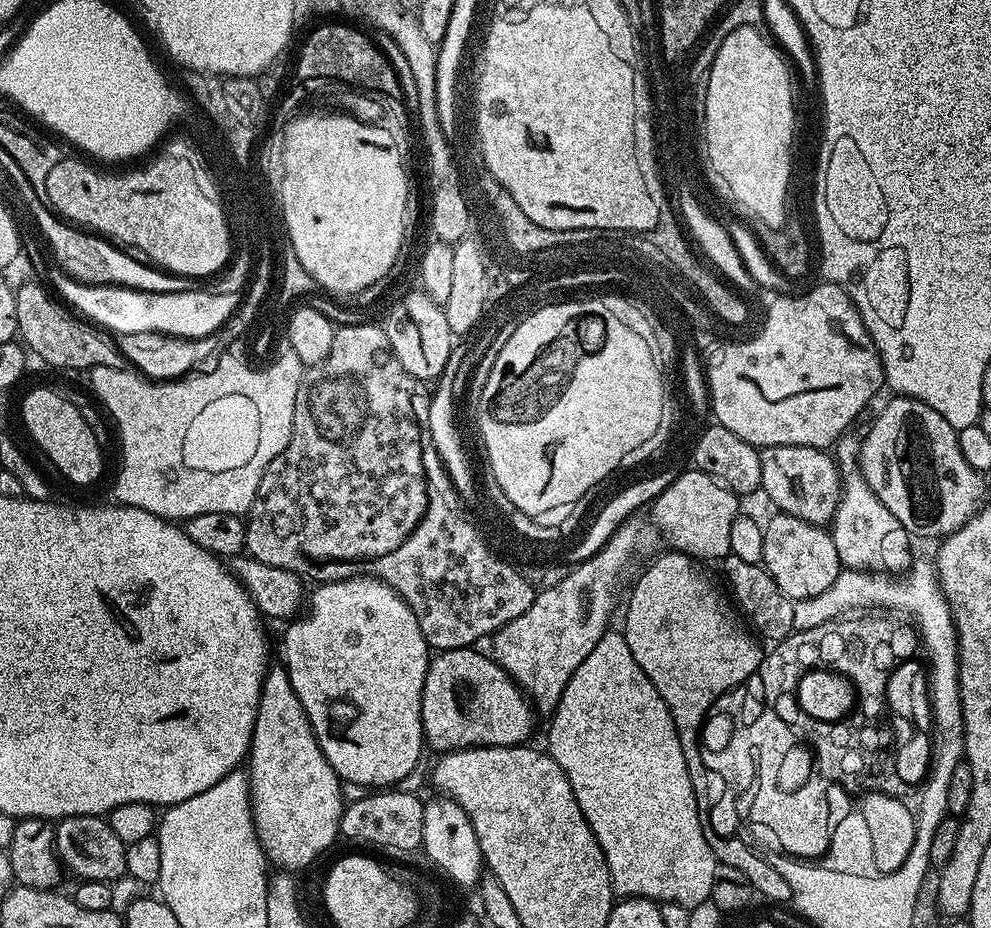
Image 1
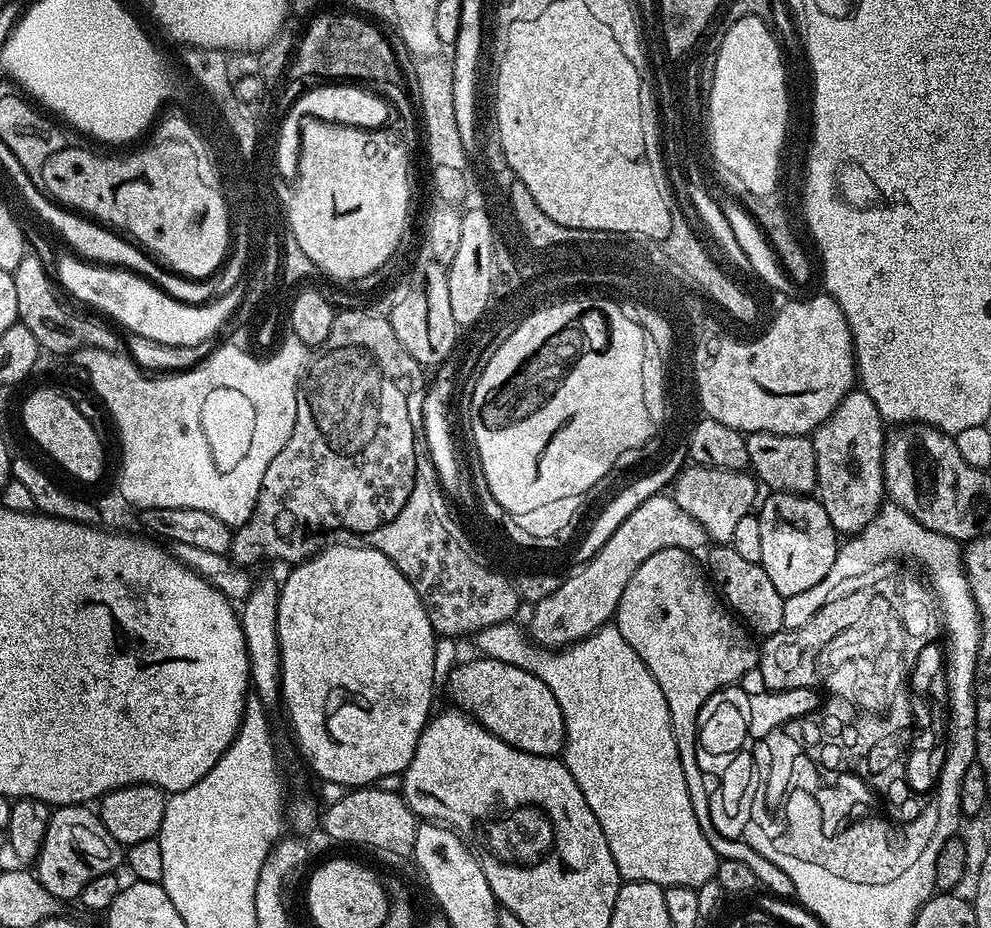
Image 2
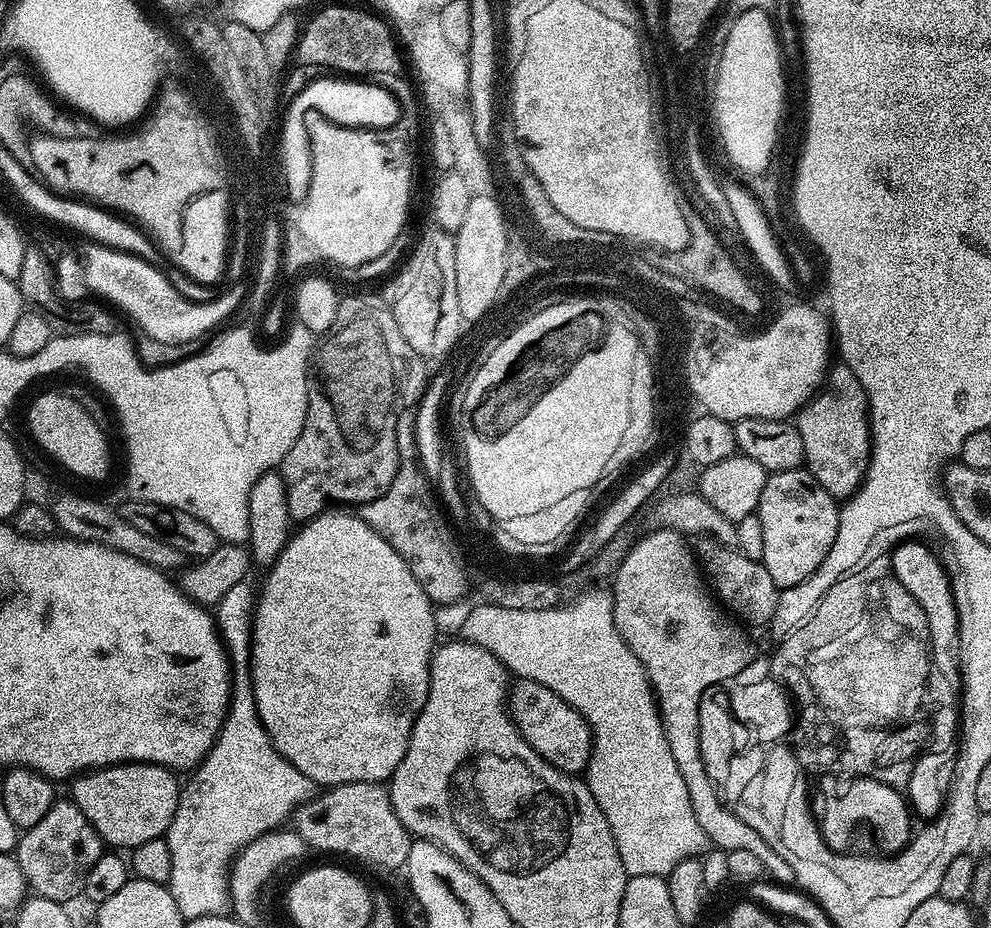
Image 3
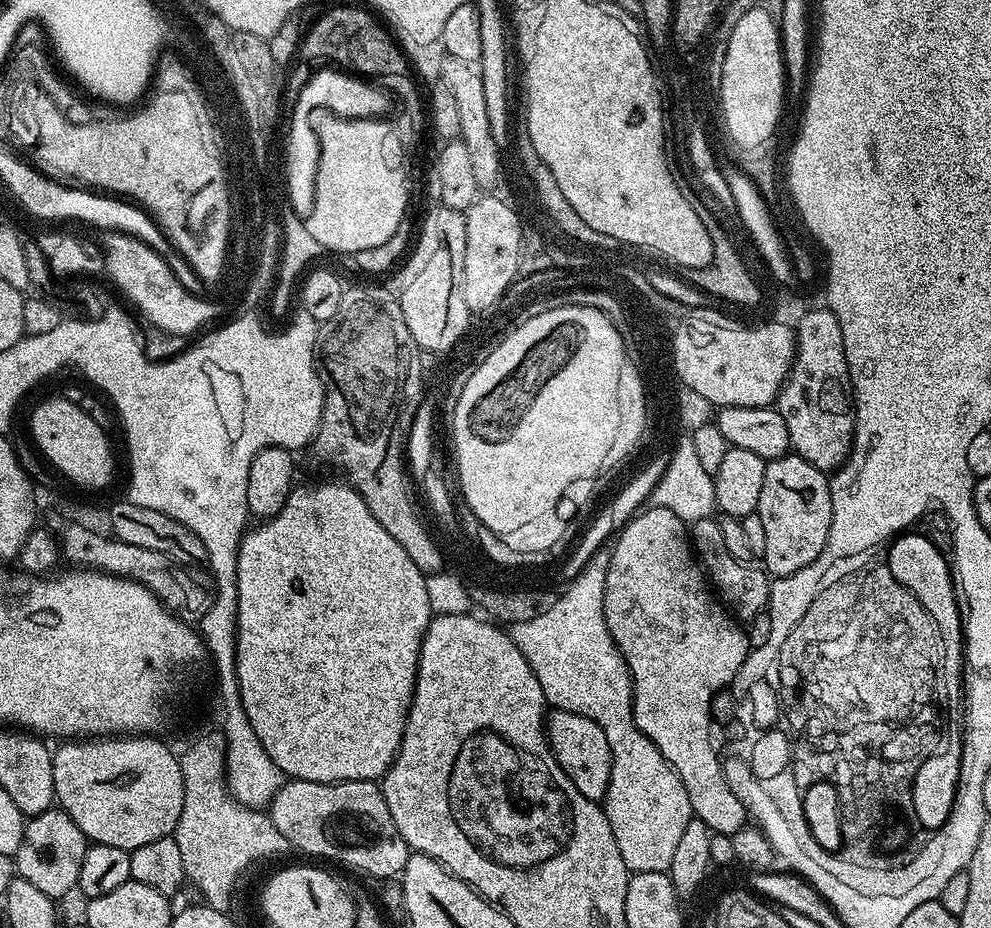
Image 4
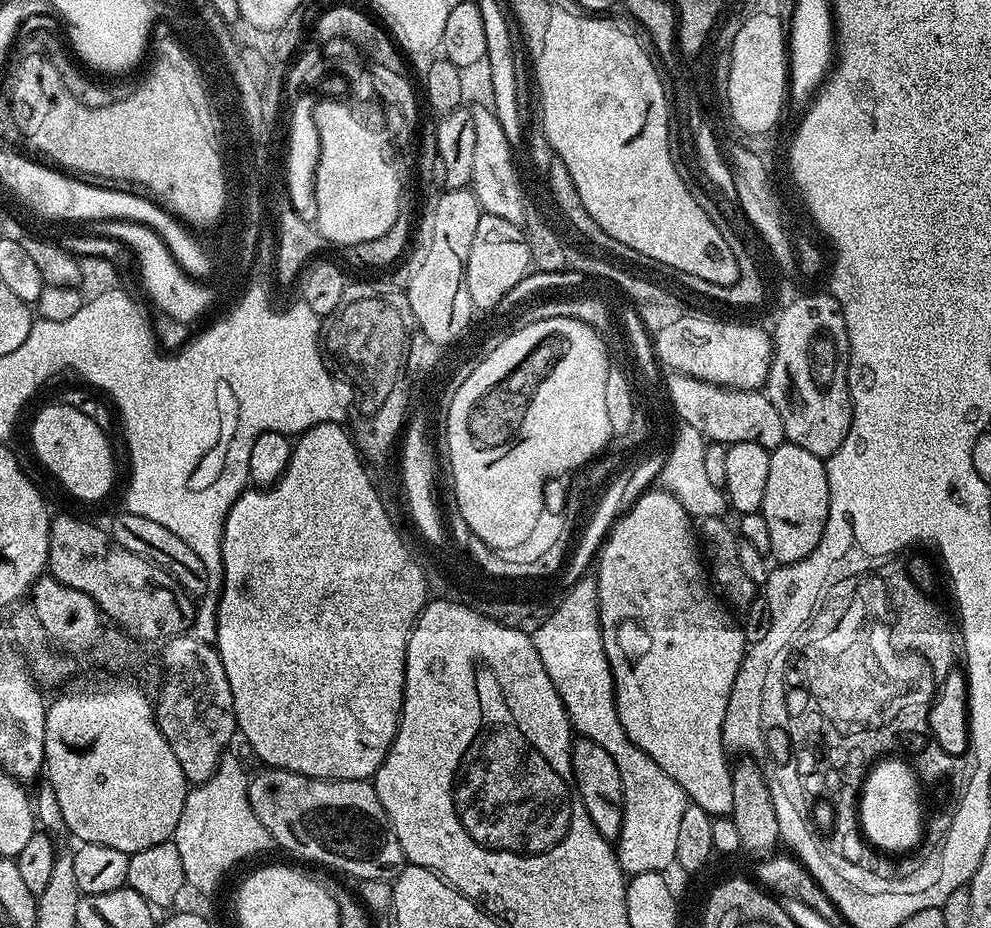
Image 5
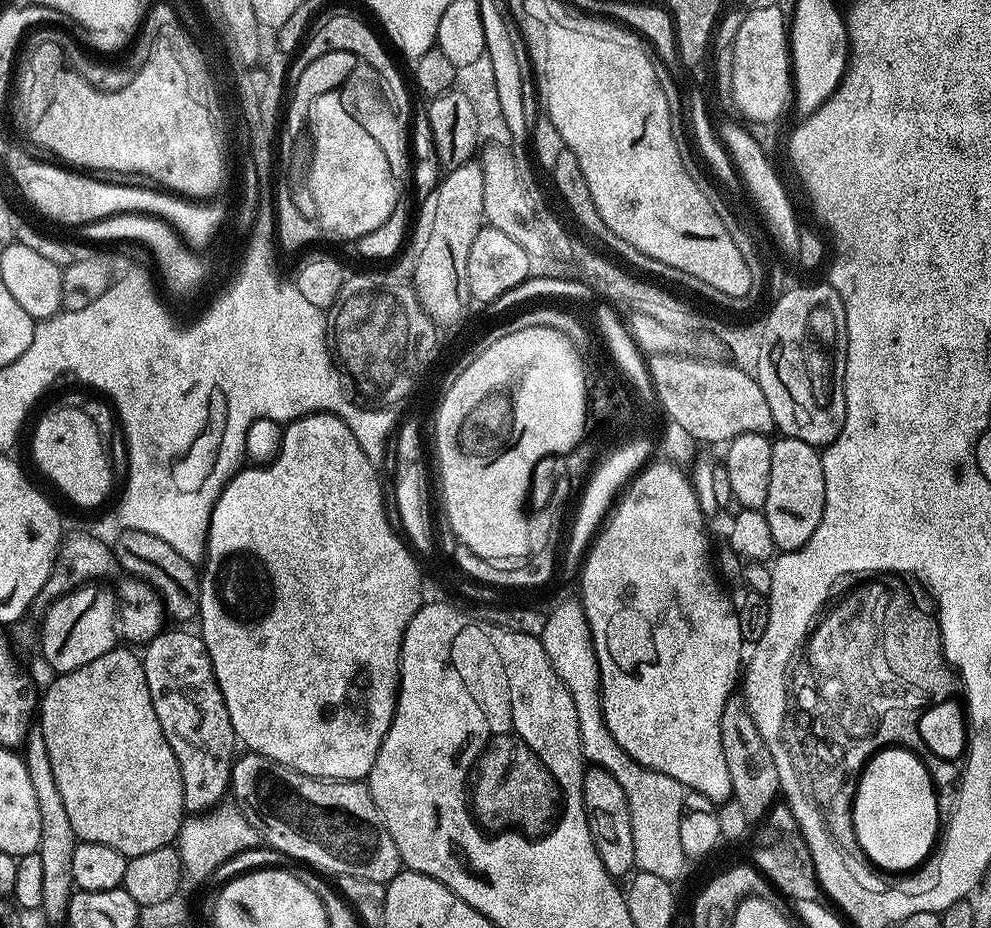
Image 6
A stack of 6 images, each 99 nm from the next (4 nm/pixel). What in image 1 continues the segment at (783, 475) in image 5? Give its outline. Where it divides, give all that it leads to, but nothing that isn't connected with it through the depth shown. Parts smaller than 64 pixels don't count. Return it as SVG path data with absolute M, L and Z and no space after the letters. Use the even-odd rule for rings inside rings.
M777 511L763 525L764 559L762 564L773 576L778 589L793 602L814 598L830 586L838 578L842 565L838 558L838 550L832 541L831 531L827 527L811 524L789 512Z

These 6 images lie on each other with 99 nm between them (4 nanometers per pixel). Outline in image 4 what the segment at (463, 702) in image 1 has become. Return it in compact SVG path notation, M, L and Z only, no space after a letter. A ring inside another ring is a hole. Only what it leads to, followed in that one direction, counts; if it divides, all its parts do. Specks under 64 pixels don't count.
M556 708L547 713L546 735L557 766L568 775L570 782L574 782L574 786L578 786L578 794L586 794L586 798L597 802L603 801L612 773L612 755L602 726L577 712Z

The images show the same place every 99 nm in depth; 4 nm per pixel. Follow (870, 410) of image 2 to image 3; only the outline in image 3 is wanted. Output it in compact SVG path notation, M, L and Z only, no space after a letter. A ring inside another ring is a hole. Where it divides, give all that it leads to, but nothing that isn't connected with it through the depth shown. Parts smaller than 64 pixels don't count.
M833 367L811 400L799 411L794 423L802 438L806 470L831 496L843 502L853 496L868 469L872 434L868 423L868 395L849 368Z

